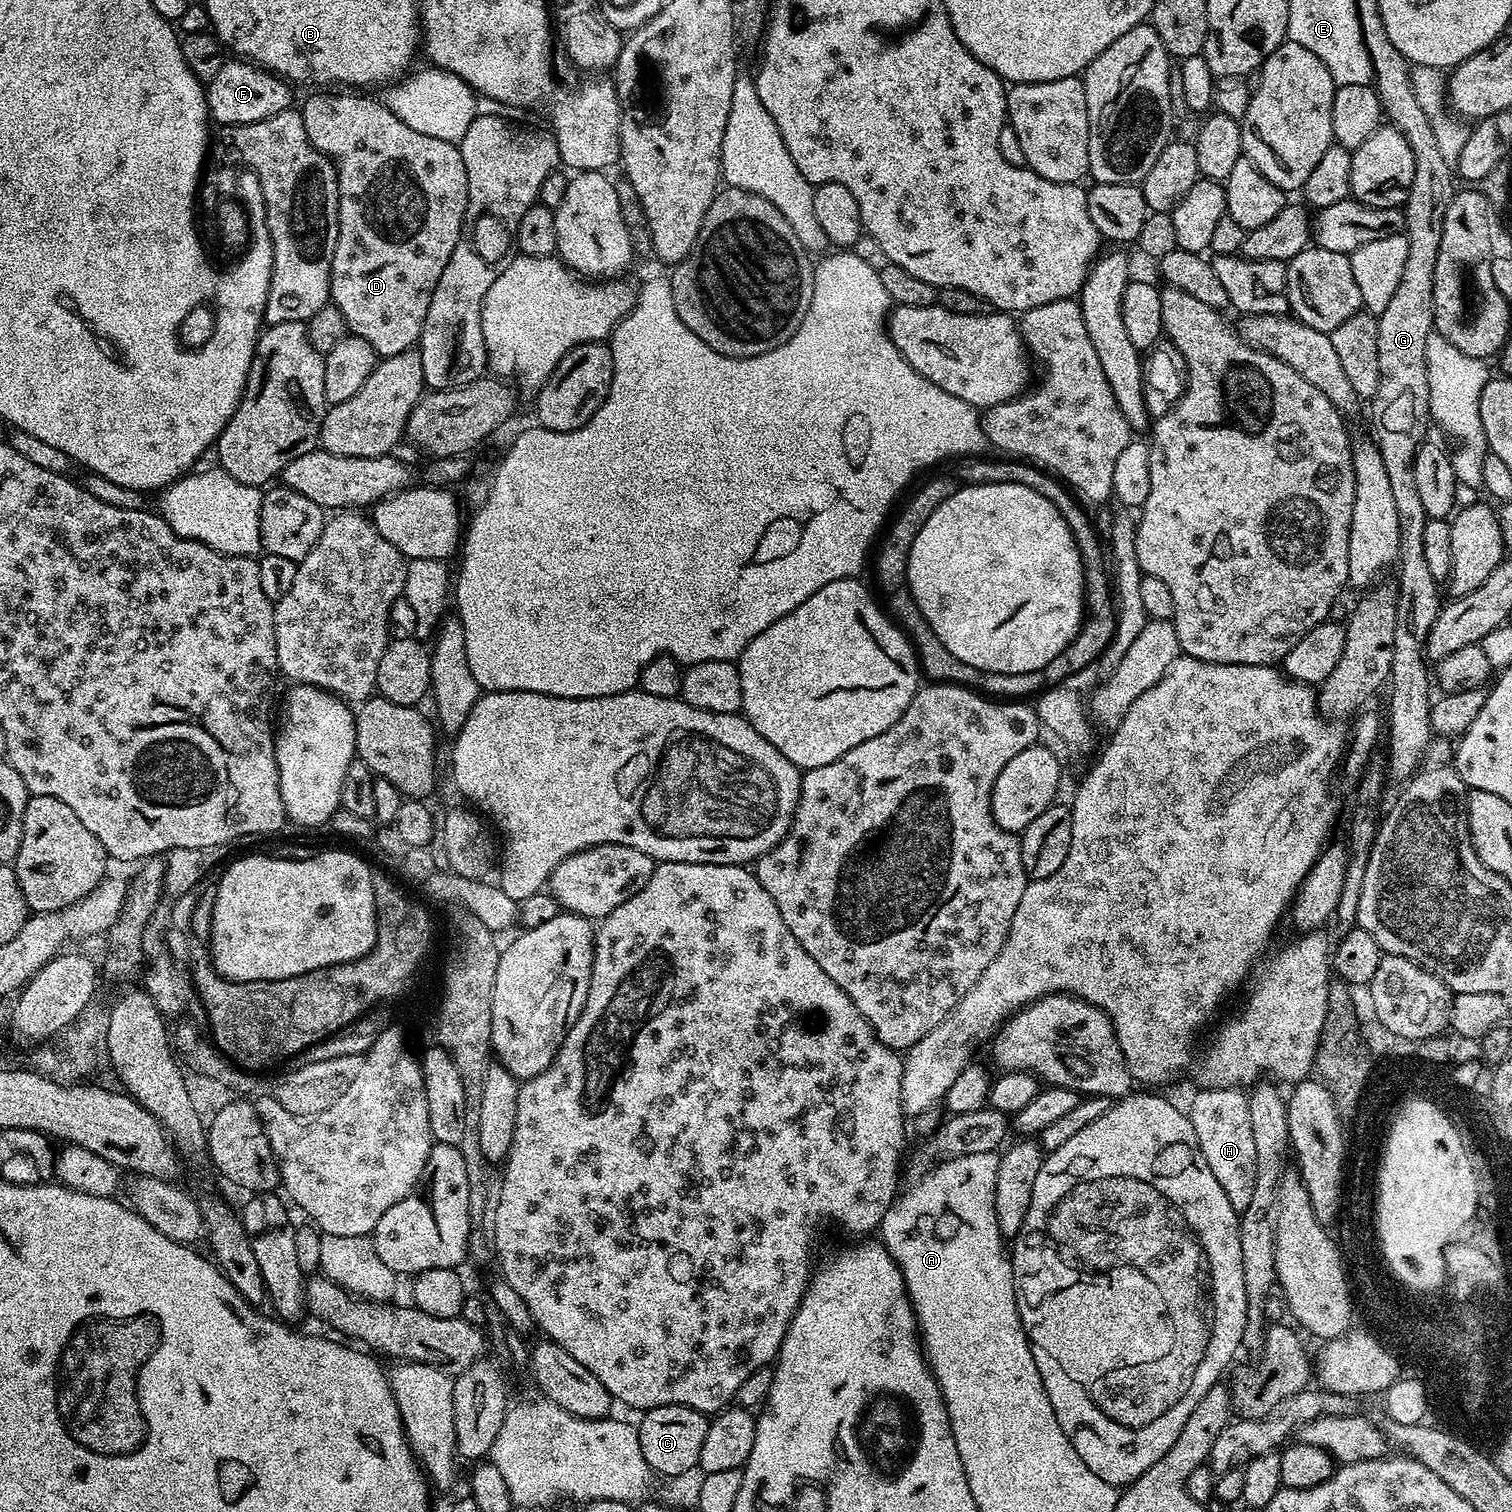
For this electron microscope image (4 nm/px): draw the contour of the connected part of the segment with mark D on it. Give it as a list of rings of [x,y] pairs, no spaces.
[[[316,90],[316,93],[298,108],[302,122],[306,126],[306,138],[315,148],[327,156],[336,166],[338,178],[338,242],[334,246],[334,262],[330,270],[330,300],[342,314],[348,324],[348,331],[358,338],[366,338],[376,351],[377,357],[402,354],[408,348],[416,348],[420,339],[422,322],[426,322],[426,310],[430,310],[430,298],[434,294],[434,286],[438,286],[438,278],[442,278],[442,270],[446,270],[446,262],[450,262],[450,254],[454,254],[454,246],[458,246],[458,238],[462,230],[462,222],[466,214],[468,201],[468,183],[466,182],[466,166],[462,166],[462,154],[455,143],[443,140],[440,134],[418,134],[418,130],[410,130],[402,118],[398,118],[388,108],[387,103],[371,100],[368,94],[351,96],[348,90]]]

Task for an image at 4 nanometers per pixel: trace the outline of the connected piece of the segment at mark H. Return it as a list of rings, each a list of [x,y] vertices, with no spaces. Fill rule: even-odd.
[[[1204,1086],[1201,1089],[1201,1092],[1193,1098],[1192,1105],[1186,1108],[1186,1115],[1194,1126],[1194,1134],[1198,1138],[1202,1158],[1206,1158],[1206,1166],[1210,1166],[1214,1178],[1218,1178],[1218,1186],[1226,1190],[1230,1206],[1234,1206],[1234,1210],[1239,1214],[1246,1210],[1246,1206],[1250,1206],[1250,1198],[1254,1198],[1256,1181],[1254,1133],[1250,1127],[1248,1098],[1240,1088]]]

